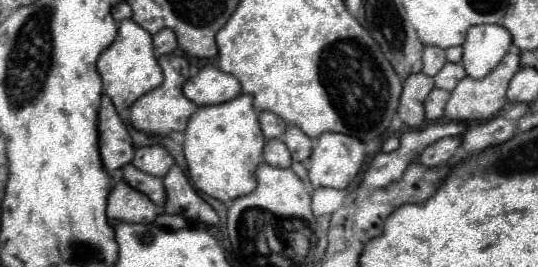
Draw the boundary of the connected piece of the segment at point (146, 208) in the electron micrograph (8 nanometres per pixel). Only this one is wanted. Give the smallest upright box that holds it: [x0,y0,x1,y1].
[106,183,158,224]

